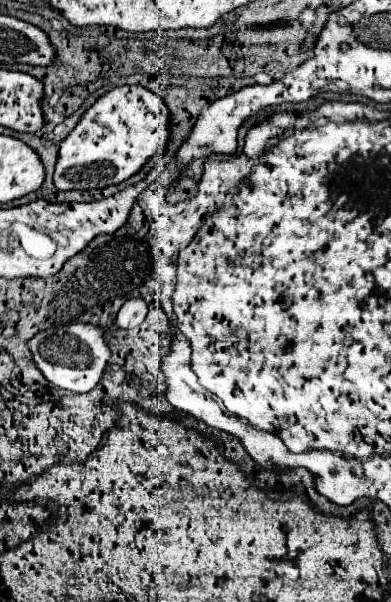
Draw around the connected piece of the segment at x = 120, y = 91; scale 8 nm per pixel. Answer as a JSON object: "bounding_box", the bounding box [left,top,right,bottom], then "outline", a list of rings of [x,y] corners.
{"bounding_box":[53,86,169,190],"outline":[[[117,86],[97,98],[77,126],[59,144],[53,172],[57,190],[91,190],[131,178],[151,158],[161,156],[169,140],[169,110],[165,100],[141,86]]]}

